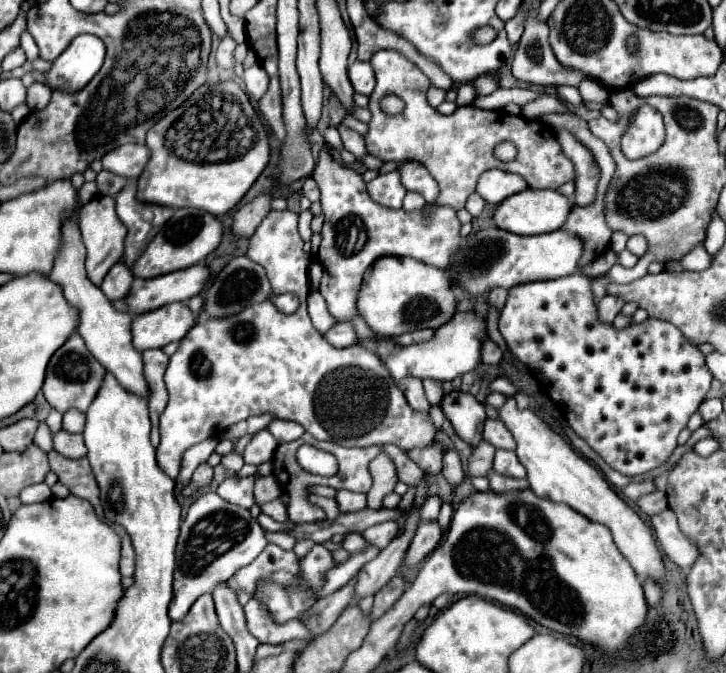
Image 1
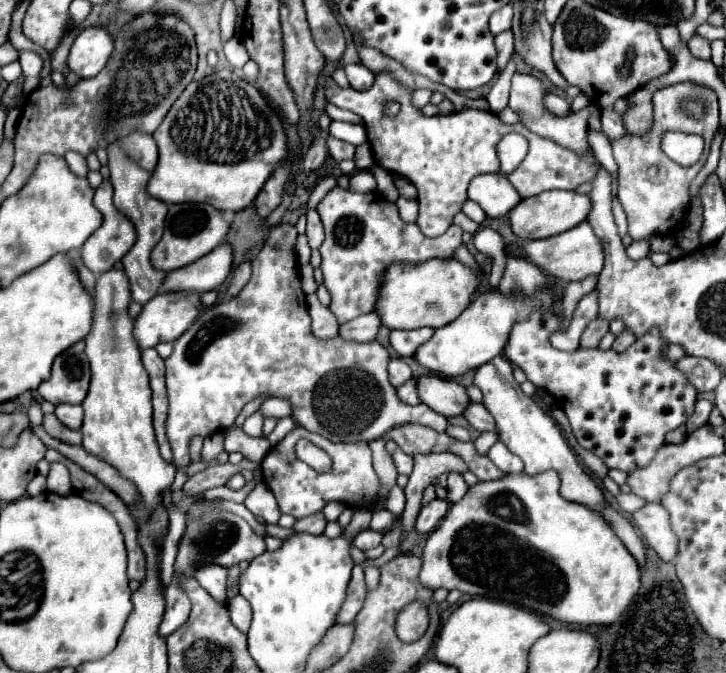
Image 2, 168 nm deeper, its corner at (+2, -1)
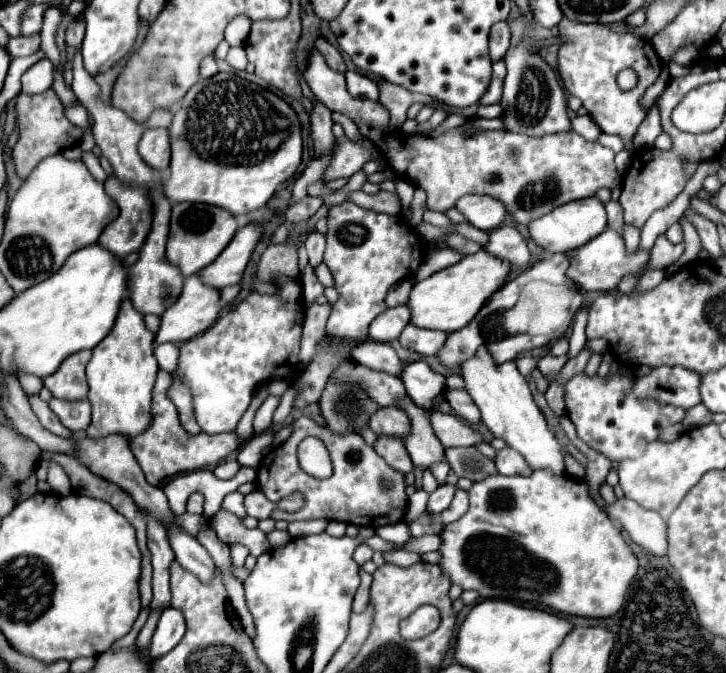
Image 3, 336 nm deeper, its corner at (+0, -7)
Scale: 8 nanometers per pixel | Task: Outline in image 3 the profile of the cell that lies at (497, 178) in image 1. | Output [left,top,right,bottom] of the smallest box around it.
[456,194,508,230]

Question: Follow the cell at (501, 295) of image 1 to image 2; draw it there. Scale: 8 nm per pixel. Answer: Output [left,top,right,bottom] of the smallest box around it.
[474,228,506,288]

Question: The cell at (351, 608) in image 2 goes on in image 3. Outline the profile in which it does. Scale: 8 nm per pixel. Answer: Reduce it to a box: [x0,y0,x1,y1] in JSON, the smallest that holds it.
[352,570,372,614]

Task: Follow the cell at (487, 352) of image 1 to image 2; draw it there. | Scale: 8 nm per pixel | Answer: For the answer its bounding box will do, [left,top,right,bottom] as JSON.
[474,356,606,512]

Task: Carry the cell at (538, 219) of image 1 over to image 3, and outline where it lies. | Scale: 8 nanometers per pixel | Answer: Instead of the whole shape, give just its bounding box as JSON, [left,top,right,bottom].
[528,196,606,252]

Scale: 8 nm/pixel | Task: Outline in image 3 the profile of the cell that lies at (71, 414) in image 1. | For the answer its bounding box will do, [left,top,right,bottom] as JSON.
[48,398,90,432]

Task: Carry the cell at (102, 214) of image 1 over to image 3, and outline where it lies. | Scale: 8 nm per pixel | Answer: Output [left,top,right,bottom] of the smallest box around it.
[98,176,152,260]

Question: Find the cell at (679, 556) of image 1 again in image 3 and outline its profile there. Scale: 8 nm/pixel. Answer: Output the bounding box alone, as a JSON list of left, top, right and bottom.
[608,498,668,556]

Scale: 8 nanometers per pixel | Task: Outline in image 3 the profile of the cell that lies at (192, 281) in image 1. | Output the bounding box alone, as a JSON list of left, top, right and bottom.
[198,224,260,290]

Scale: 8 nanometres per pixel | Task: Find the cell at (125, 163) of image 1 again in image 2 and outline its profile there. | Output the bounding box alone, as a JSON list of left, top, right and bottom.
[122,132,158,170]

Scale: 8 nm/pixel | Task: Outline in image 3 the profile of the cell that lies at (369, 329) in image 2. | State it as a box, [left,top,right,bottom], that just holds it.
[368,306,410,342]

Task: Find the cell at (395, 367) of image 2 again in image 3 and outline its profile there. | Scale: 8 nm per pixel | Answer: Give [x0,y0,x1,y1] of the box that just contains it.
[352,342,404,376]

